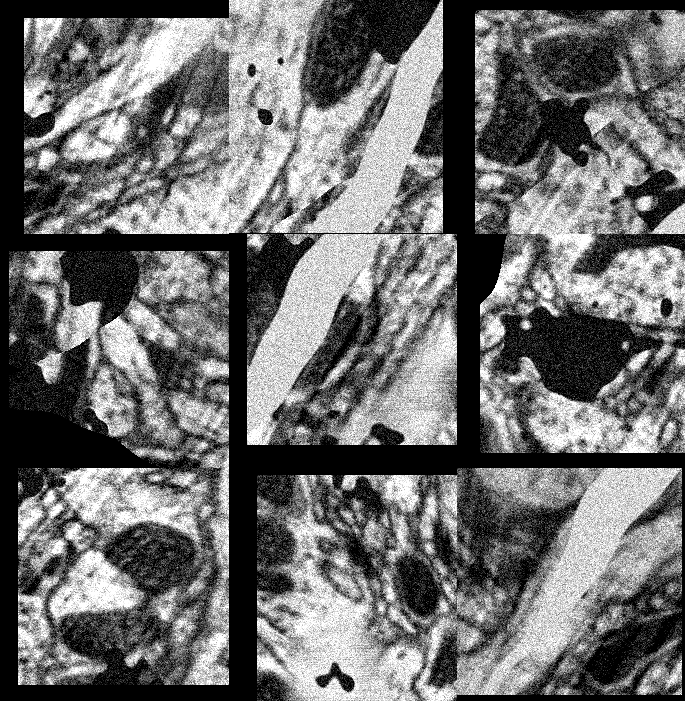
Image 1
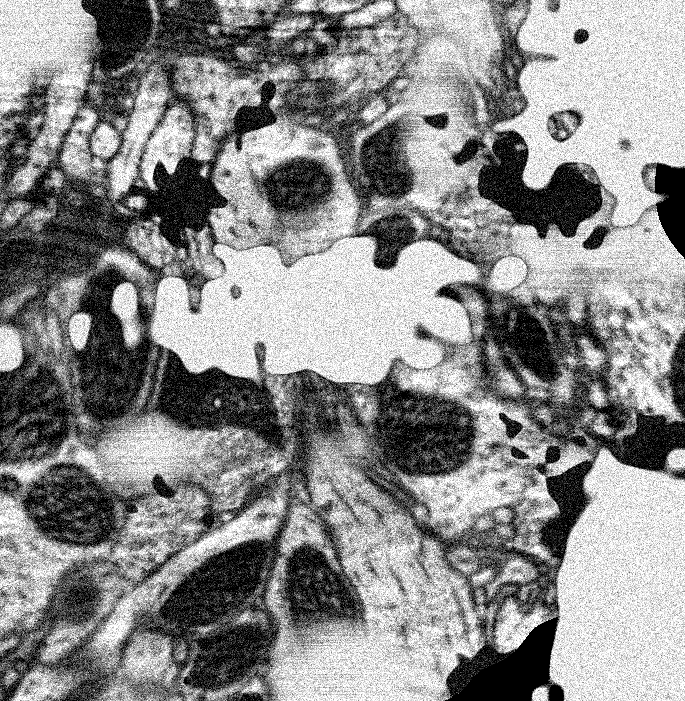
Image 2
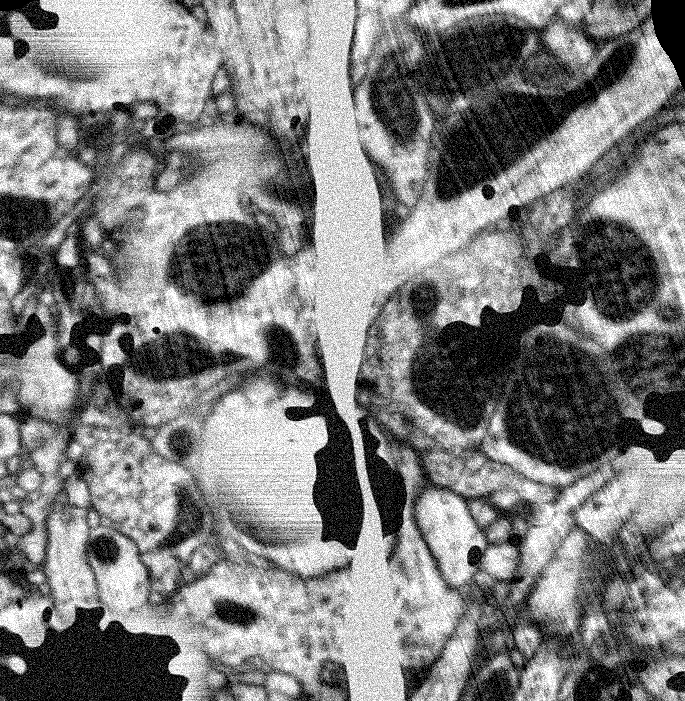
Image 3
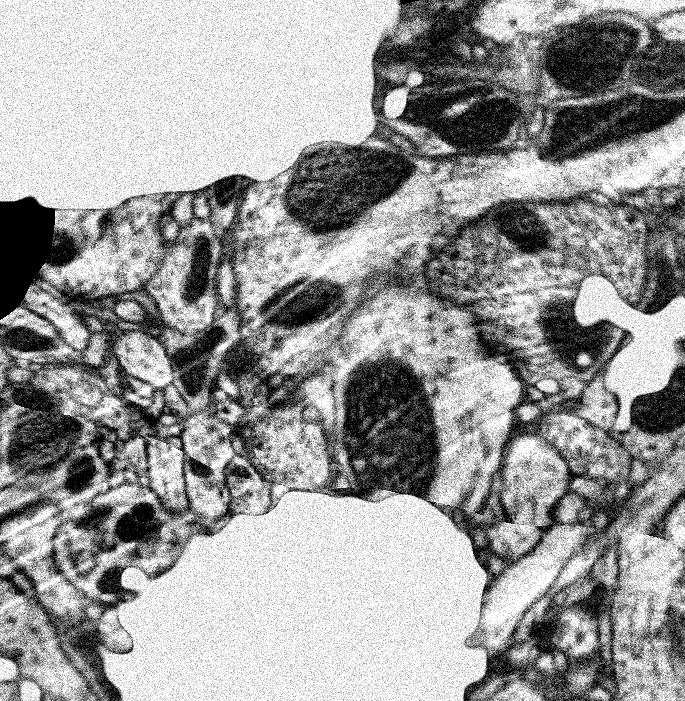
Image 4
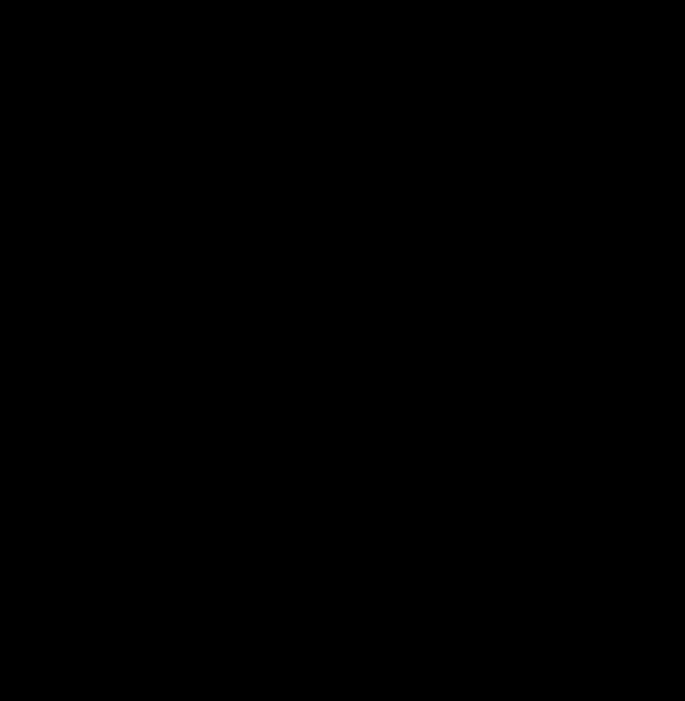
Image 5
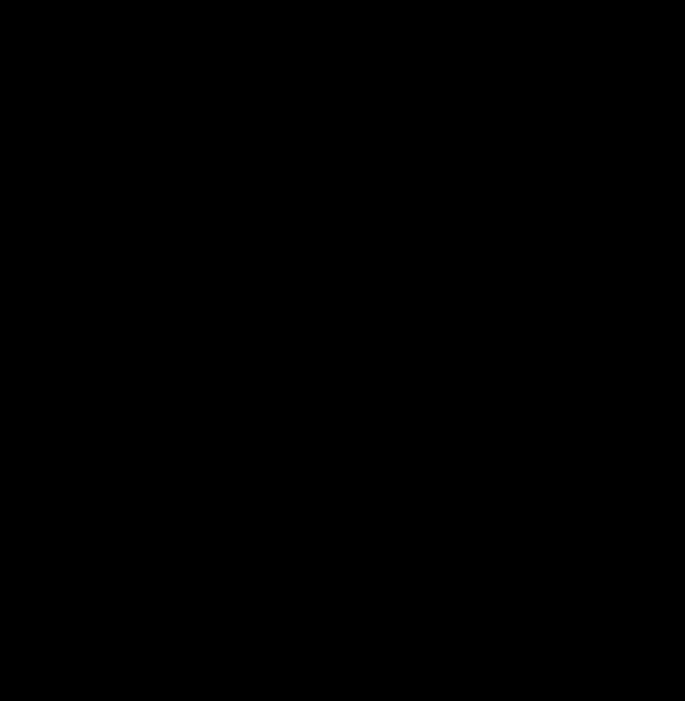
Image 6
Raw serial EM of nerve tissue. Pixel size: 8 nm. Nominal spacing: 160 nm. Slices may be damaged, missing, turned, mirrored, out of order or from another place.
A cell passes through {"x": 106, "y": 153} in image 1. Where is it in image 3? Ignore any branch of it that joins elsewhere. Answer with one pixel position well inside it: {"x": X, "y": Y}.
{"x": 499, "y": 563}

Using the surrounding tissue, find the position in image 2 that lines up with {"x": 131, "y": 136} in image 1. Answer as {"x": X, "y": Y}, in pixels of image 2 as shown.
{"x": 67, "y": 164}

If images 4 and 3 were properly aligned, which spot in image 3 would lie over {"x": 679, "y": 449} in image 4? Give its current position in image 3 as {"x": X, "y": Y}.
{"x": 609, "y": 476}

